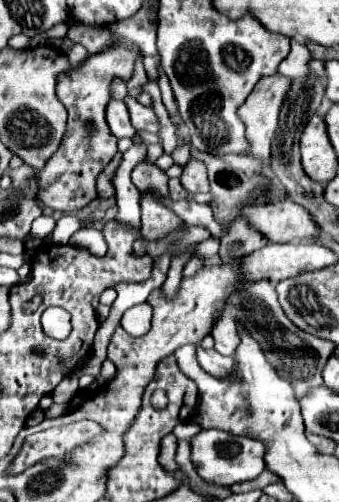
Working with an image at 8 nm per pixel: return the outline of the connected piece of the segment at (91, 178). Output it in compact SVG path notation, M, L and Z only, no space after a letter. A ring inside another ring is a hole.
M115 46L105 50L103 54L91 56L83 64L83 68L73 68L71 72L61 76L57 84L57 96L61 98L61 102L65 104L69 112L69 122L67 122L67 130L59 150L35 174L39 184L37 198L43 206L59 210L59 212L71 212L71 210L85 208L91 200L97 198L97 192L99 196L113 196L111 178L113 178L113 168L117 168L121 160L121 154L117 154L117 138L109 132L109 126L105 120L105 108L111 100L113 78L119 76L123 80L129 80L133 72L133 64L135 64L135 52L129 46ZM115 154L117 154L117 160L113 160ZM107 164L109 168L105 168Z

